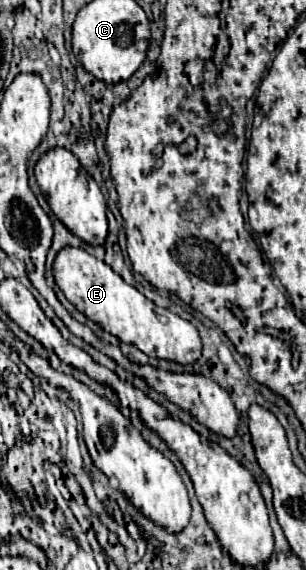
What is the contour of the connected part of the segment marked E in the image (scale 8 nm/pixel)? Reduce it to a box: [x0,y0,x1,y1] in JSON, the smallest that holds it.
[54,247,202,365]

